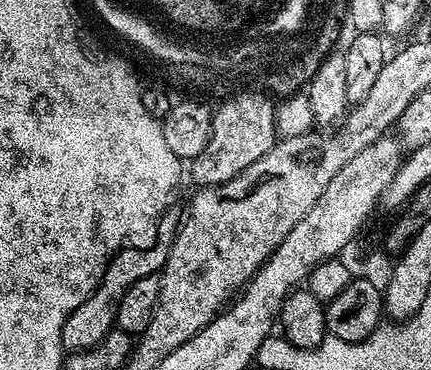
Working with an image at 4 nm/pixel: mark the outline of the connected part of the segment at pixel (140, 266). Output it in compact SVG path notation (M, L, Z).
M175 208L165 210L159 219L160 231L156 234L156 243L153 246L140 247L128 244L112 258L109 258L108 266L104 269L104 275L96 291L90 296L86 296L86 300L82 300L82 304L78 304L78 308L74 308L74 312L70 312L66 324L62 324L60 343L63 344L65 351L94 348L94 344L98 344L114 329L116 309L122 296L126 296L130 284L134 284L151 274L159 275L160 271L164 269L164 262L168 258L168 247L171 246L172 239L176 236L181 218L181 211L178 212Z

